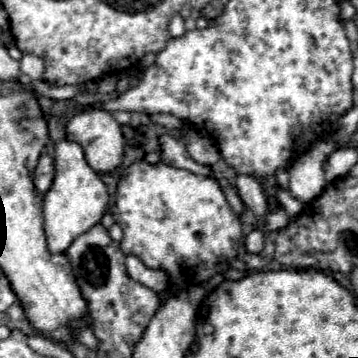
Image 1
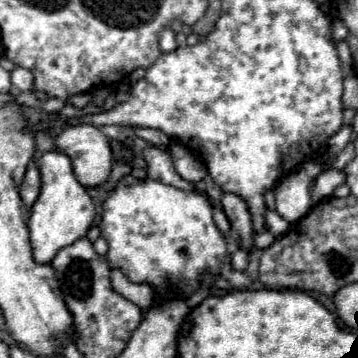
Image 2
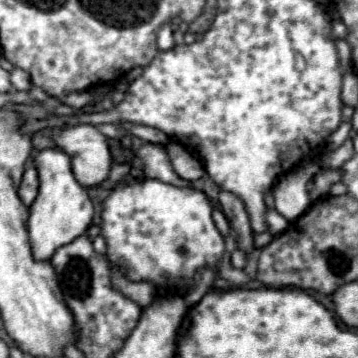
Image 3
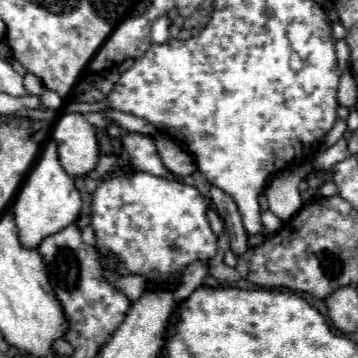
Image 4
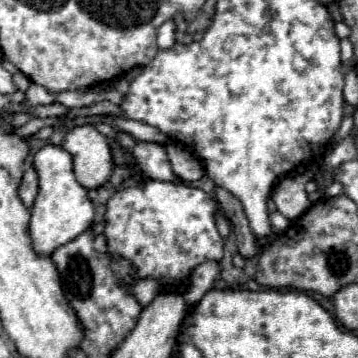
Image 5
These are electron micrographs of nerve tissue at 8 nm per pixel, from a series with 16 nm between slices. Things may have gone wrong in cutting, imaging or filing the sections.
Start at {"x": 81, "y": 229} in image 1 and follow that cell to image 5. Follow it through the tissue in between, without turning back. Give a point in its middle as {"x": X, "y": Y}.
{"x": 64, "y": 210}

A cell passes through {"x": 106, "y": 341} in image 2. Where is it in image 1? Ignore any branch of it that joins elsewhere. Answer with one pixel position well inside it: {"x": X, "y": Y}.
{"x": 119, "y": 309}

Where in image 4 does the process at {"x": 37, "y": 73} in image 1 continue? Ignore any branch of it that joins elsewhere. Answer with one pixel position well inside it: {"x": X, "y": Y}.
{"x": 33, "y": 85}

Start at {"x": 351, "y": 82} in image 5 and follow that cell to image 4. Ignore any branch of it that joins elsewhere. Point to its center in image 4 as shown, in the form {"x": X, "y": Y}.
{"x": 349, "y": 91}

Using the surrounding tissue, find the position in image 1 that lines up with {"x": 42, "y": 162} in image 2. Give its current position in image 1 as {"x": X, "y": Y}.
{"x": 55, "y": 150}

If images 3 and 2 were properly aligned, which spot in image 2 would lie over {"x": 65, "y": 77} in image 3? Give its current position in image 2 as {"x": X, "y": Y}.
{"x": 67, "y": 78}

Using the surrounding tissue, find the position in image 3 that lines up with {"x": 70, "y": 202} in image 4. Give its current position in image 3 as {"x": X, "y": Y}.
{"x": 83, "y": 212}

